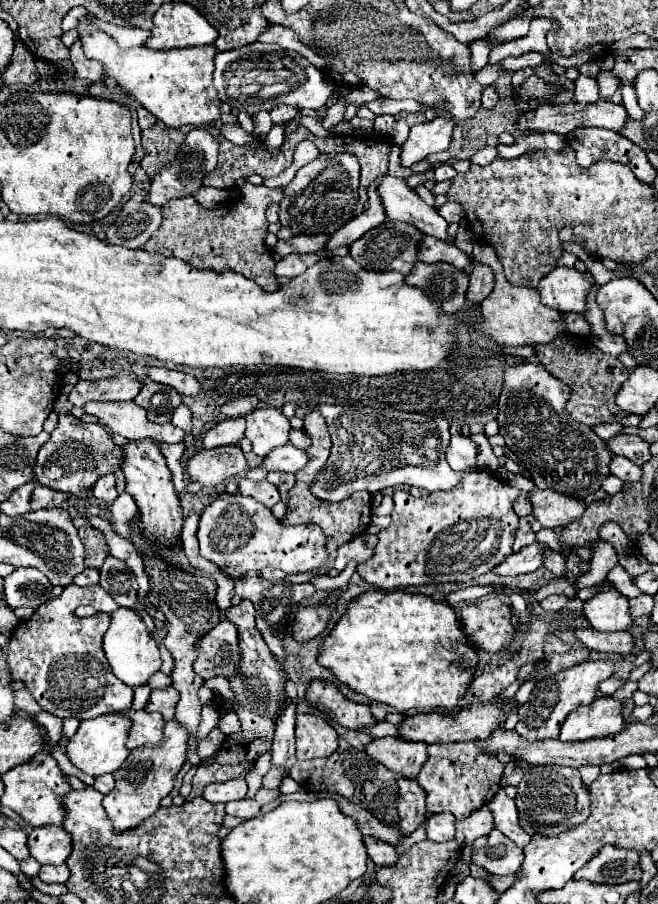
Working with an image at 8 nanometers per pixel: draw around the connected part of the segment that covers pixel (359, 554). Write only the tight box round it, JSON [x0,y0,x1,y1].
[334,535,373,572]

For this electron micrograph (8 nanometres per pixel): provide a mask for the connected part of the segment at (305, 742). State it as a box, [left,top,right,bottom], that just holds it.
[297,715,337,761]

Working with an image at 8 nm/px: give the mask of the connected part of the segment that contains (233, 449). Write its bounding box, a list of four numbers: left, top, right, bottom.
[187,445,247,487]

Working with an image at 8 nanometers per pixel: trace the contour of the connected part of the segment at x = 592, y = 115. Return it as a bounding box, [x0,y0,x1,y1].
[515,99,627,135]

